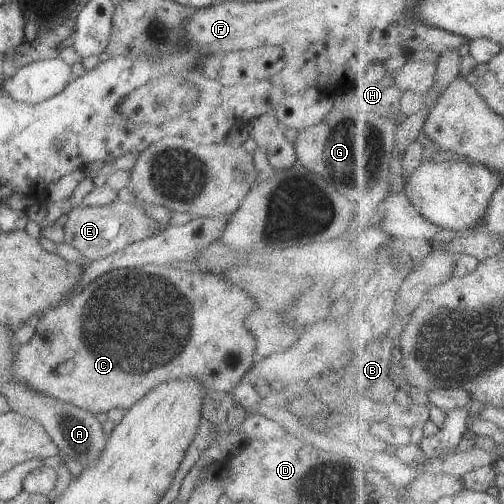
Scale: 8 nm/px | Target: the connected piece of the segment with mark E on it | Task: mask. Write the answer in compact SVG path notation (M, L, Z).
M116 200L109 205L97 207L78 205L66 215L63 240L68 246L75 248L88 262L105 258L109 254L123 250L133 242L149 238L162 230L162 224L153 220L154 218L149 216L141 206L135 206L133 201L123 203Z

